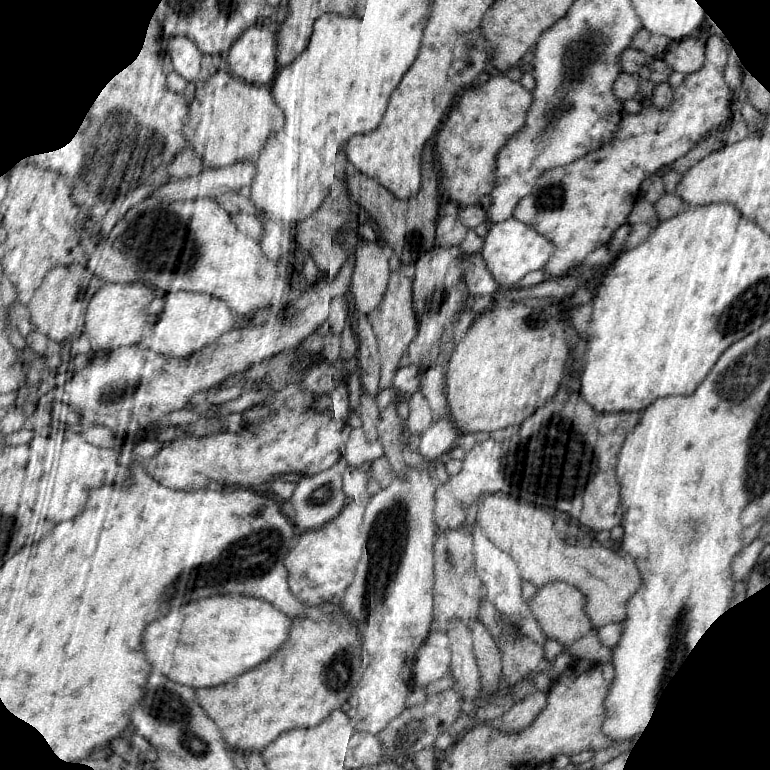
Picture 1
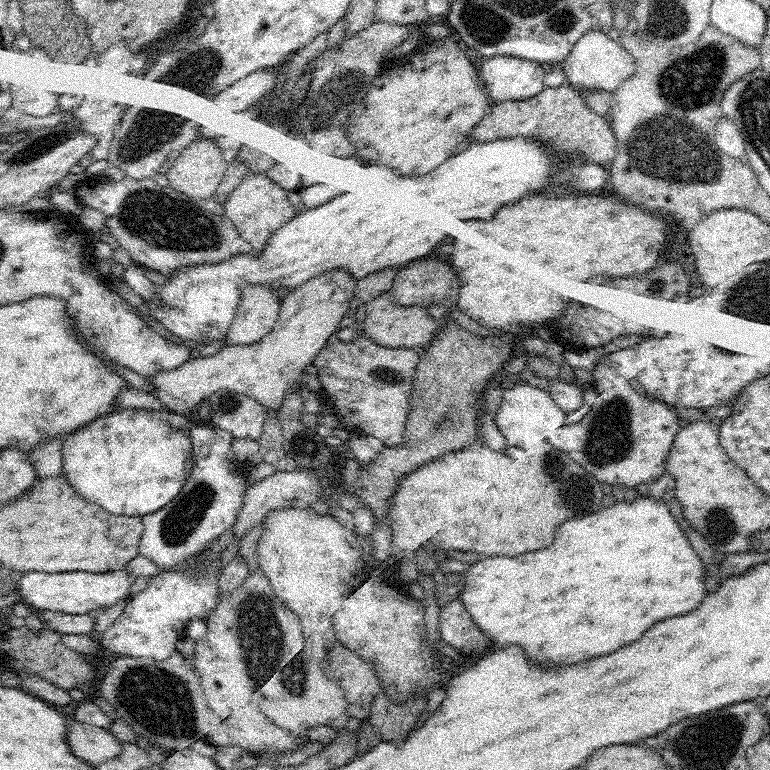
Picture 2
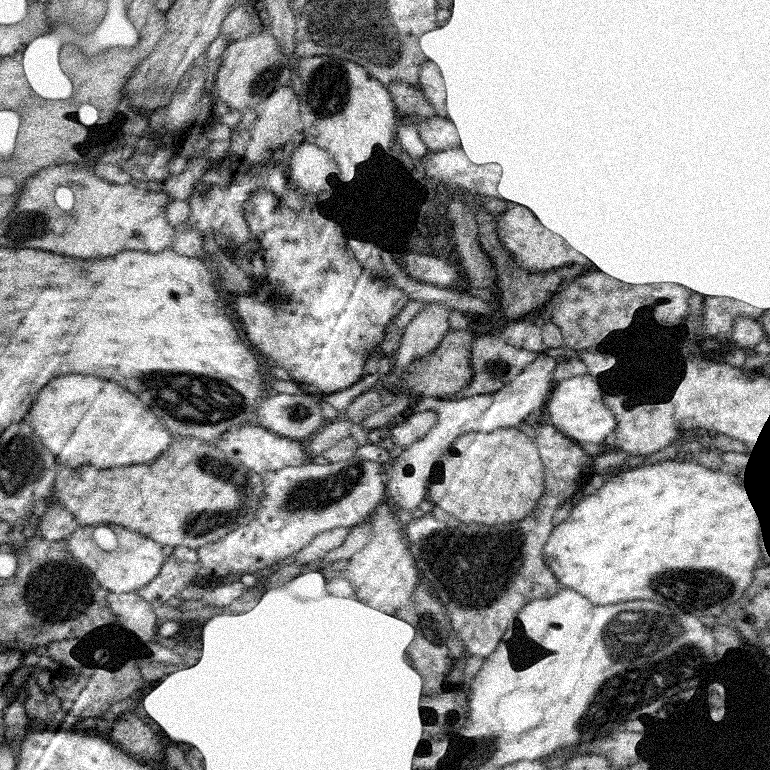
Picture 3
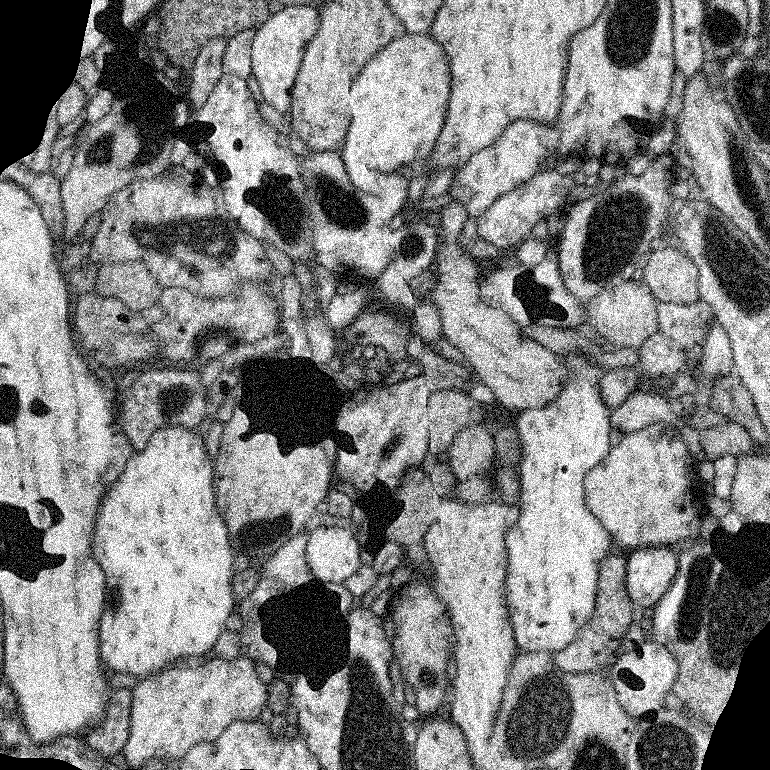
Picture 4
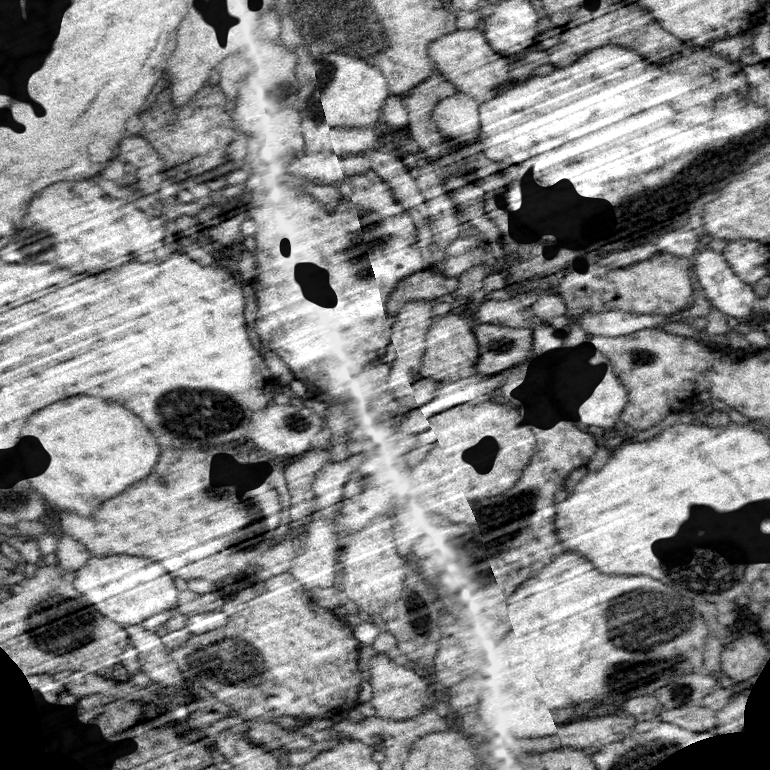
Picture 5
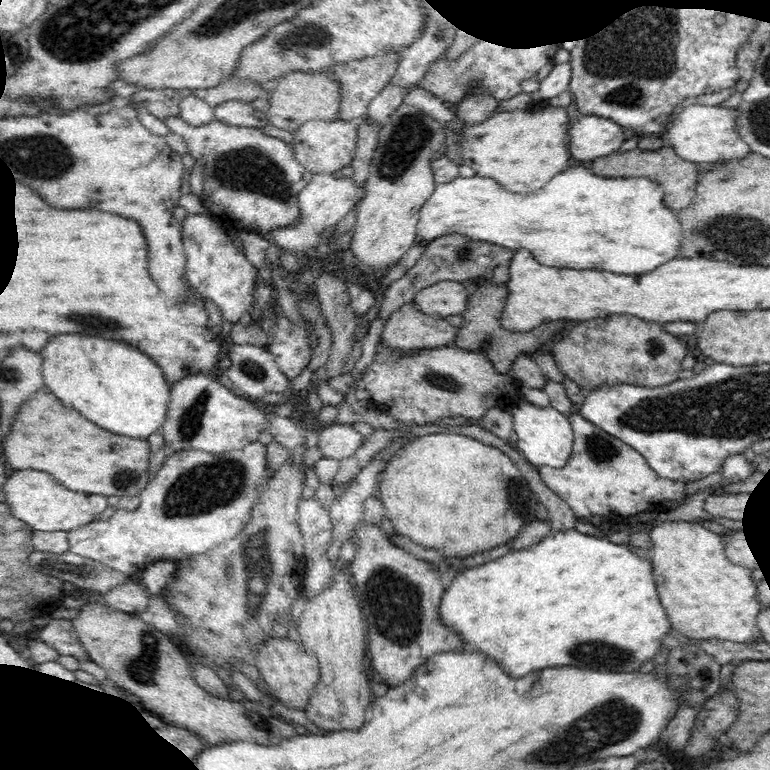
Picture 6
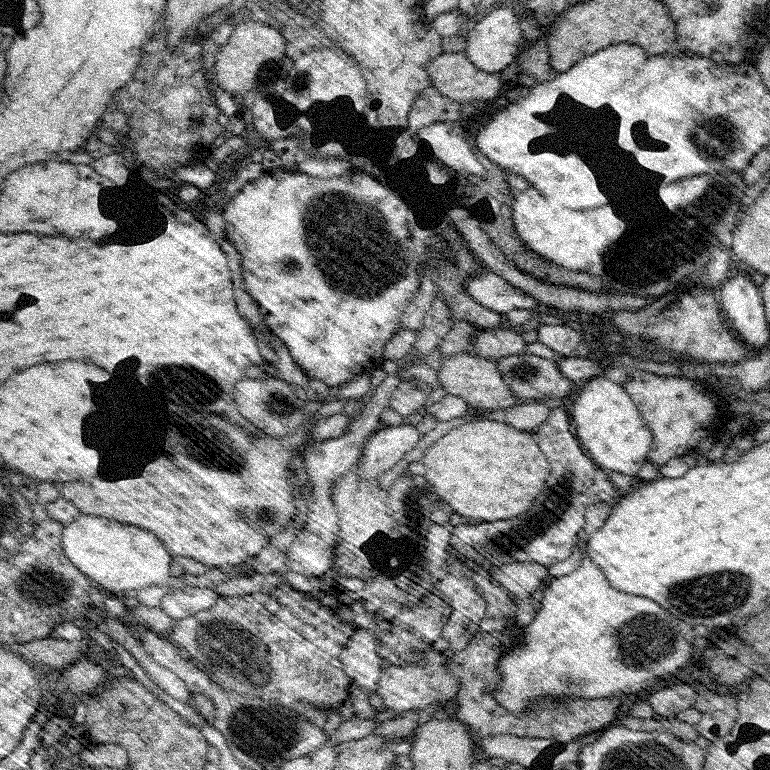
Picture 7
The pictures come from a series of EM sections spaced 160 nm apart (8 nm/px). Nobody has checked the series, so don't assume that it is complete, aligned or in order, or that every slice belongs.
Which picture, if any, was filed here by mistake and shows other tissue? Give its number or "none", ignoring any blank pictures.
none

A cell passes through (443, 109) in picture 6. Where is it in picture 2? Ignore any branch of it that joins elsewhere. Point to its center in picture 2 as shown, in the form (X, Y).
(247, 90)

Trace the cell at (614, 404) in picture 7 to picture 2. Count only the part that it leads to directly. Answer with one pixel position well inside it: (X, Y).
(531, 419)

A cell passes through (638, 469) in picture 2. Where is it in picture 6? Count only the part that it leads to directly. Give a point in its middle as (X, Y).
(604, 476)

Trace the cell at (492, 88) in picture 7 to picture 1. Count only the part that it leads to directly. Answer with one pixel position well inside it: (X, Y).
(226, 120)

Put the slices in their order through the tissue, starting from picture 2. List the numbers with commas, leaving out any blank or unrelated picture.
2, 4, 6, 1, 3, 5, 7

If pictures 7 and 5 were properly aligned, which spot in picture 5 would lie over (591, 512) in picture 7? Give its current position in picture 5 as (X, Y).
(582, 482)

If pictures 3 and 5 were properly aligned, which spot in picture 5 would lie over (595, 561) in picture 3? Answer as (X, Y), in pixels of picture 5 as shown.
(589, 539)

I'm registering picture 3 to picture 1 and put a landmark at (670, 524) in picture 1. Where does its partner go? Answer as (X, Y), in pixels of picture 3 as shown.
(506, 696)

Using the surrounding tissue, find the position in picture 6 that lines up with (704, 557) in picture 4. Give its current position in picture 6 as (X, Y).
(582, 95)

